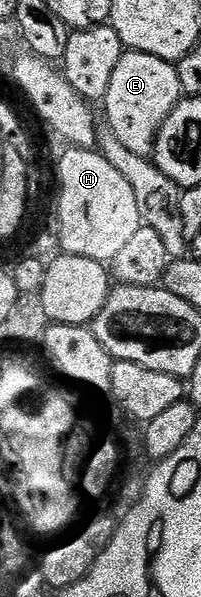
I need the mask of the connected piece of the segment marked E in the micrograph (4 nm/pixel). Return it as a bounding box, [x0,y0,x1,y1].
[103,51,182,158]

